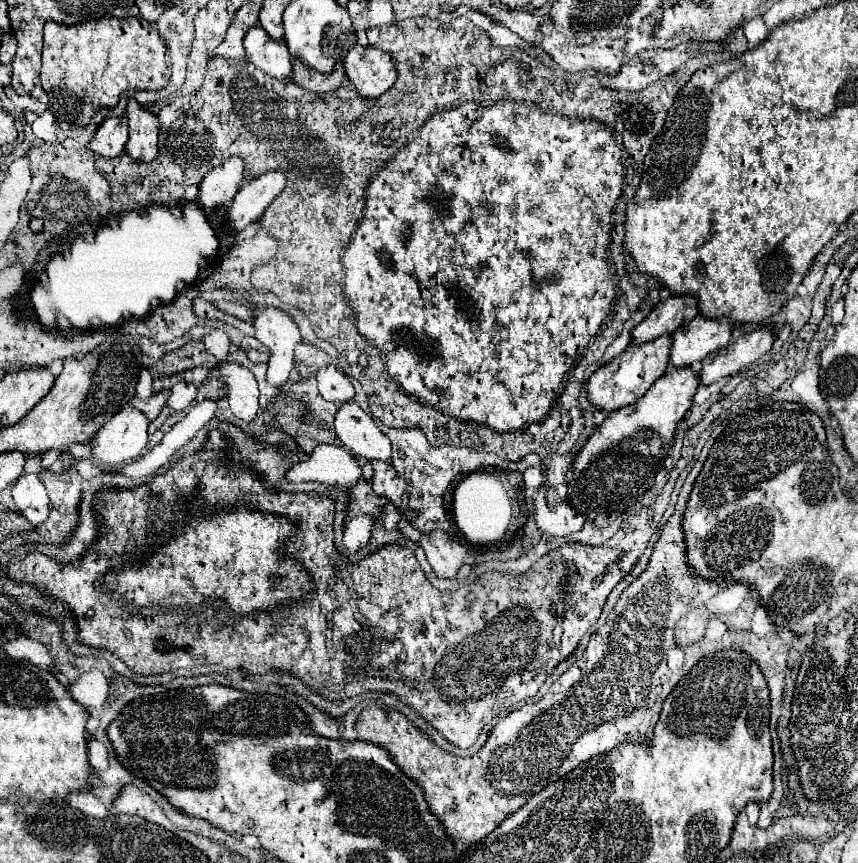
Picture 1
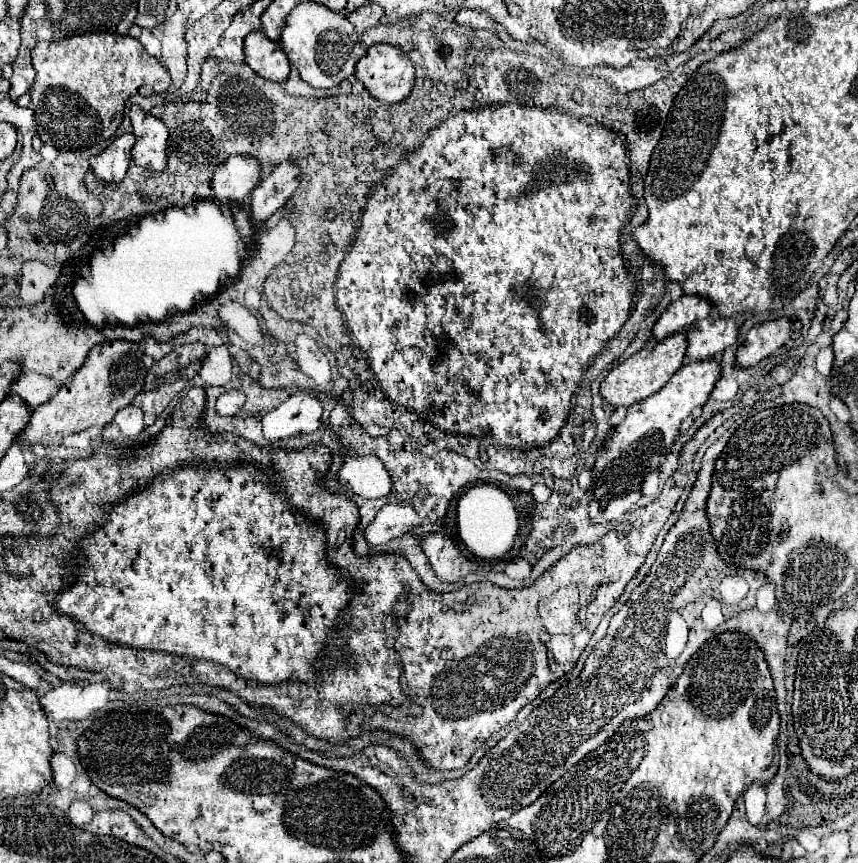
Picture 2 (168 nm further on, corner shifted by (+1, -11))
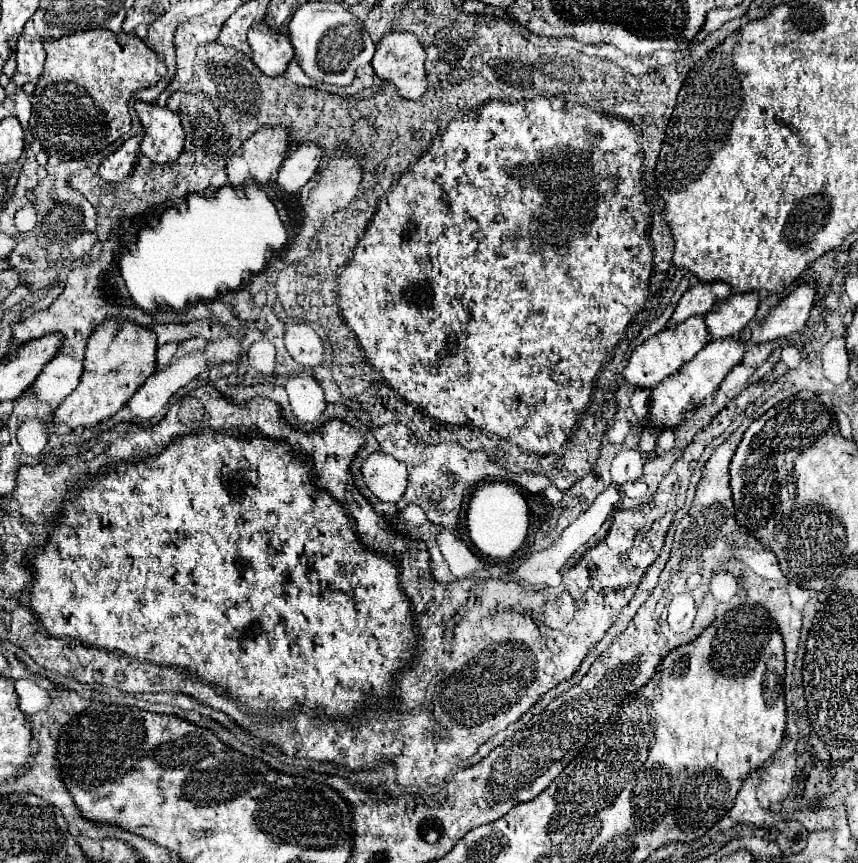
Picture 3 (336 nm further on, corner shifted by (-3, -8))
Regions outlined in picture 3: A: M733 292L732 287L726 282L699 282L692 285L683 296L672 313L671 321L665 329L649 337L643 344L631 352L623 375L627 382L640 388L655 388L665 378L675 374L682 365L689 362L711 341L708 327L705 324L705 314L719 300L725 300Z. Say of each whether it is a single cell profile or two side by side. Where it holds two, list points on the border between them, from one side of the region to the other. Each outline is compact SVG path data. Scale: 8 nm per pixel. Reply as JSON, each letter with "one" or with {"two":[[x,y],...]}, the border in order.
{"A":{"two":[[704,316],[696,314],[681,322],[670,322]]}}

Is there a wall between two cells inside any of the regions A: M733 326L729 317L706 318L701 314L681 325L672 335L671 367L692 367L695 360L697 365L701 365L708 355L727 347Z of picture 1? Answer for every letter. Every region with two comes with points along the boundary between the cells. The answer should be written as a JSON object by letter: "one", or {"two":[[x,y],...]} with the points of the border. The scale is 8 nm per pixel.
{"A":"one"}

